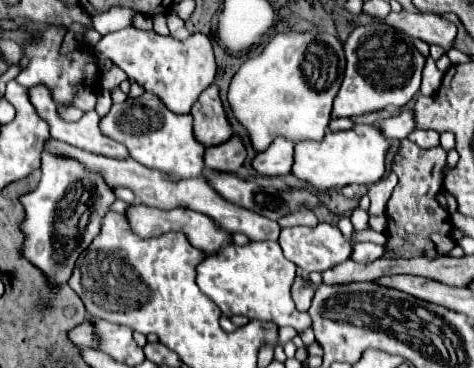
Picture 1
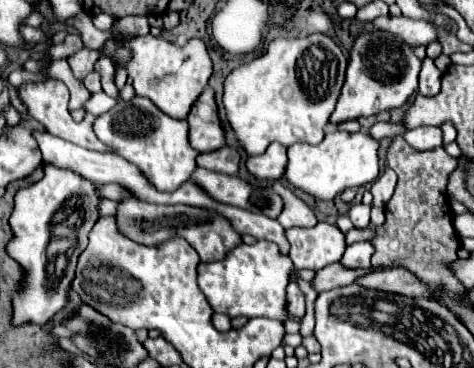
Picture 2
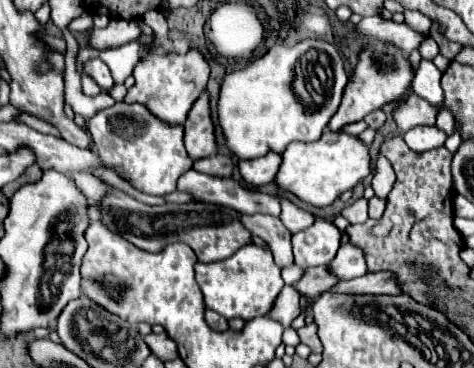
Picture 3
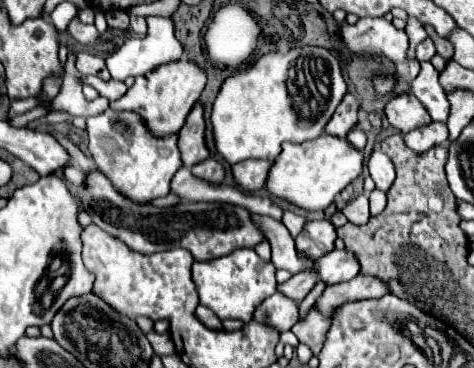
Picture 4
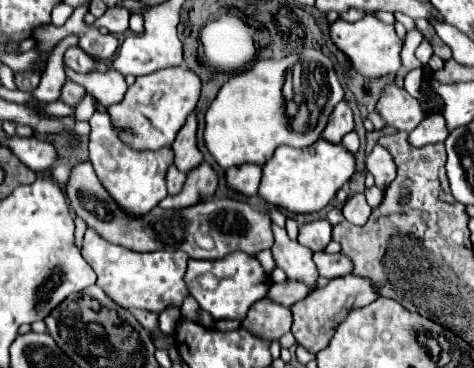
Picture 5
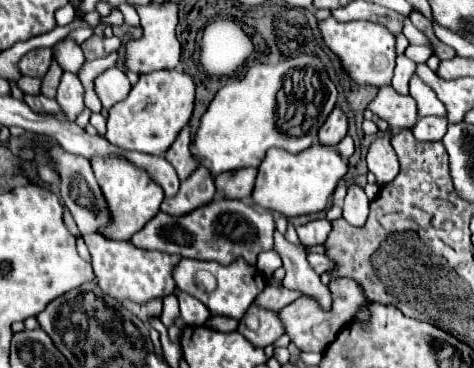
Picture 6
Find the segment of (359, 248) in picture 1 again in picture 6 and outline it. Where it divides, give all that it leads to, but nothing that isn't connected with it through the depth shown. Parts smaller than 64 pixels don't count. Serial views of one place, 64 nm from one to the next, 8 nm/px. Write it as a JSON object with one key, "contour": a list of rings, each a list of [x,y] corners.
{"contour":[[[308,254],[308,262],[312,264],[312,268],[318,272],[318,274],[324,274],[332,264],[330,260],[324,256],[324,254]]]}

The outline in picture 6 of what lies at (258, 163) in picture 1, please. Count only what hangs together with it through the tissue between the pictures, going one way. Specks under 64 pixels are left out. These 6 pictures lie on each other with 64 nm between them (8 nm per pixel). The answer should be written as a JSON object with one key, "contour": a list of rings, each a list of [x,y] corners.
{"contour":[[[242,168],[238,172],[224,172],[222,176],[214,178],[216,190],[224,194],[228,200],[242,200],[250,202],[250,192],[254,188],[256,168]]]}

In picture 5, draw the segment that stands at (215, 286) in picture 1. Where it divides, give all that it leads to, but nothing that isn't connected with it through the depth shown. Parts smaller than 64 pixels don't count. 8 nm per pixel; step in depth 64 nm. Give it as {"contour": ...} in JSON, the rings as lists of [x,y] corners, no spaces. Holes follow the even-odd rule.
{"contour":[[[232,252],[224,260],[188,260],[188,268],[184,274],[184,282],[188,286],[188,292],[198,300],[206,312],[212,314],[212,318],[232,318],[232,320],[244,320],[248,308],[256,302],[262,300],[270,288],[270,276],[262,270],[260,262],[254,256],[248,256],[244,252]],[[204,272],[210,272],[218,278],[218,286],[214,290],[204,290],[200,286],[200,276]],[[198,278],[198,284],[196,284]]]}

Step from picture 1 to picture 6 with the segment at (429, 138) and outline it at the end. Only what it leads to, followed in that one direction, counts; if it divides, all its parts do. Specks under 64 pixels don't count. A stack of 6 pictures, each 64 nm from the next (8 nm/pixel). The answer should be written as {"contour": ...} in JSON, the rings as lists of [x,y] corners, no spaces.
{"contour":[[[426,116],[426,118],[420,118],[416,122],[416,126],[412,128],[412,132],[414,132],[416,140],[420,140],[420,142],[432,142],[432,140],[442,140],[444,138],[446,126],[448,126],[446,118]]]}

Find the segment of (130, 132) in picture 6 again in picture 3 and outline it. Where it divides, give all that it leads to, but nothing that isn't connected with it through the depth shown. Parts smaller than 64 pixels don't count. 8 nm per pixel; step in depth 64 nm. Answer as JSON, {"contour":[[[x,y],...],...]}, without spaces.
{"contour":[[[188,50],[186,54],[170,54],[170,56],[148,52],[148,56],[144,56],[140,64],[134,68],[136,84],[128,90],[124,102],[144,104],[158,120],[164,120],[164,124],[180,126],[184,124],[186,114],[196,102],[196,98],[204,92],[208,74],[210,74],[210,66],[198,50]]]}

